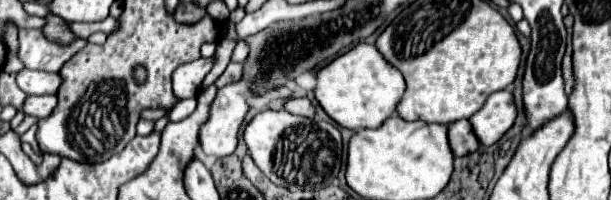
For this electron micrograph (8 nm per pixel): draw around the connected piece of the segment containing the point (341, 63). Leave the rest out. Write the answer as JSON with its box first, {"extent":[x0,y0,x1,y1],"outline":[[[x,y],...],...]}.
{"extent":[314,41,406,131],"outline":[[[361,41],[316,73],[314,97],[328,117],[340,127],[360,131],[380,127],[380,123],[392,117],[404,89],[406,83],[402,75],[382,59],[374,44]]]}

